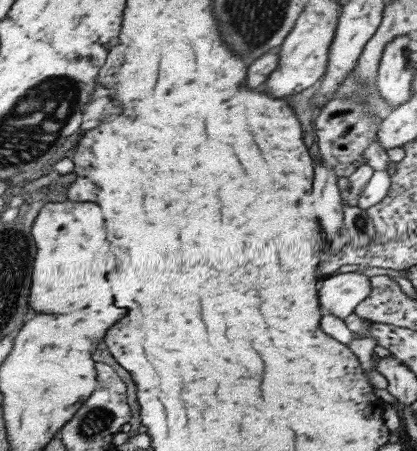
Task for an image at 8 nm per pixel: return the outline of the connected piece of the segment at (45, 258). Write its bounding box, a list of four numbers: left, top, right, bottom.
[30,202,128,346]

